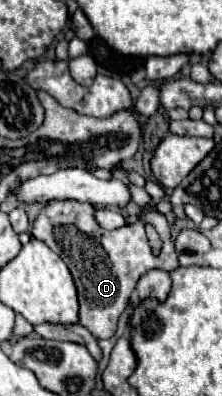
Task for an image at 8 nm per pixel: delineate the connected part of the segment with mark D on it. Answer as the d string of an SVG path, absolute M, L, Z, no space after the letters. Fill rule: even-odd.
M77 200L49 202L33 222L31 234L45 242L71 270L79 294L79 324L97 338L111 338L117 330L119 316L127 310L129 298L137 280L149 270L161 268L171 272L179 268L175 240L167 230L167 220L155 210L145 210L137 224L127 224L117 230L105 230L95 220L95 206ZM145 222L151 222L161 238L161 252L155 256L145 234Z

